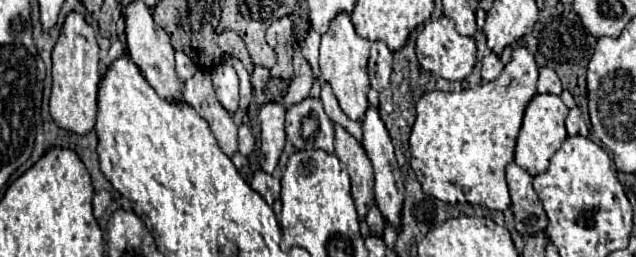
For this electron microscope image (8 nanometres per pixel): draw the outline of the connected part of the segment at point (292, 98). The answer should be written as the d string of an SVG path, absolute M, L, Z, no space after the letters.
M295 46L295 54L293 54L293 68L295 68L295 76L289 84L289 90L283 98L283 106L295 106L297 102L303 102L309 96L309 90L313 86L313 72L309 68L309 64L305 62L305 58L301 56L299 46Z

